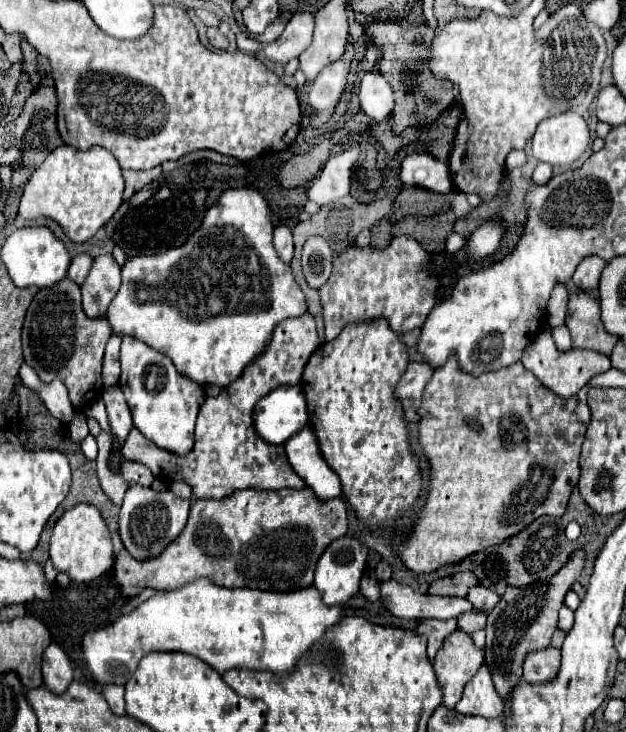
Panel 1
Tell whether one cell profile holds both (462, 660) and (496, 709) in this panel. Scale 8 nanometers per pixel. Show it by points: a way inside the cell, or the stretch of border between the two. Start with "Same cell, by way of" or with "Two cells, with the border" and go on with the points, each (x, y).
Two cells, with the border (453, 709), (455, 704), (461, 700), (467, 682), (473, 679), (473, 676), (476, 675), (484, 663)

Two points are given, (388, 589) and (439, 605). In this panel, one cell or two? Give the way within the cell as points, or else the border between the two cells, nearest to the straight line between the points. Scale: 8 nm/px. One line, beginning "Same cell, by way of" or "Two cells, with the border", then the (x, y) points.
Same cell, by way of (413, 599)

